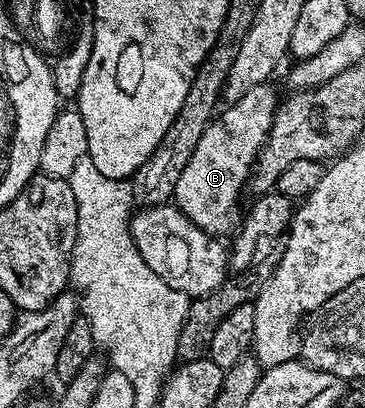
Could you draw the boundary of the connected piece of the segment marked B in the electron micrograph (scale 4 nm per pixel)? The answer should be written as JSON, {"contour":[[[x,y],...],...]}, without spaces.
{"contour":[[[261,85],[252,87],[245,95],[239,99],[231,100],[227,104],[228,108],[224,112],[213,118],[208,124],[208,128],[202,133],[190,161],[182,169],[182,173],[176,182],[174,192],[174,205],[187,219],[198,229],[216,237],[228,227],[228,222],[232,219],[232,214],[236,211],[236,202],[240,199],[240,190],[246,187],[250,179],[250,172],[263,148],[264,142],[268,140],[268,134],[272,128],[272,119],[276,115],[278,98],[271,91],[271,86]]]}

